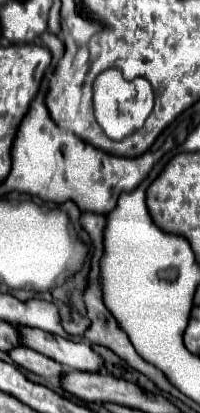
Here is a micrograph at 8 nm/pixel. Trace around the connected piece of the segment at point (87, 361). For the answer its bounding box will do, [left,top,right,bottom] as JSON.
[23,327,105,371]

